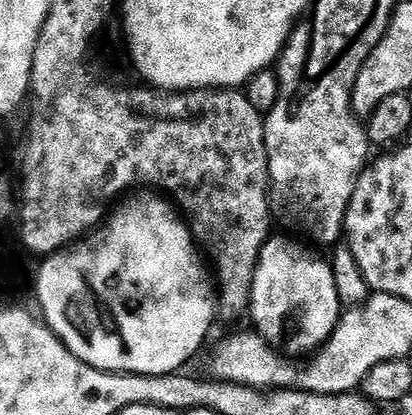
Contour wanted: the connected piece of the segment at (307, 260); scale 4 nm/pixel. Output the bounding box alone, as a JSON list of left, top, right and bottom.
[250,235,342,356]

